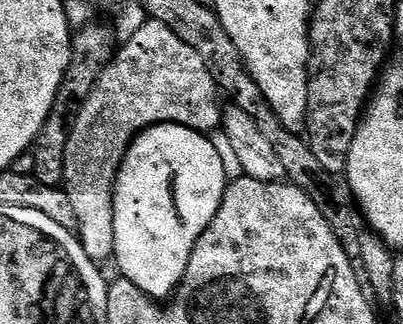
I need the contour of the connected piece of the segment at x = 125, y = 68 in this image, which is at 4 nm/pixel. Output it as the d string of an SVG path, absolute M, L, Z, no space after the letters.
M148 19L141 28L139 28L133 36L126 38L122 42L121 48L111 58L108 65L103 66L103 71L100 73L97 83L93 87L93 91L85 99L85 103L75 114L69 125L67 135L67 146L65 147L65 175L63 176L62 190L69 195L69 203L73 203L73 215L75 216L75 229L81 247L85 251L85 255L89 255L89 259L96 263L110 262L115 255L115 231L113 229L113 199L115 198L115 180L119 174L121 163L127 154L127 148L130 147L132 141L135 140L137 133L143 132L151 125L163 125L170 123L173 125L184 125L190 129L195 129L199 133L210 134L212 131L220 128L223 120L224 106L219 105L219 97L221 98L221 90L219 84L213 79L213 75L209 71L207 61L201 59L201 55L197 55L197 51L193 51L193 47L189 47L189 43L184 43L177 31L173 31L169 27L165 27L165 23Z

